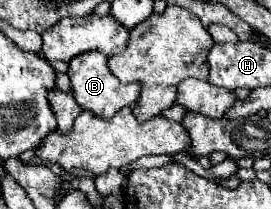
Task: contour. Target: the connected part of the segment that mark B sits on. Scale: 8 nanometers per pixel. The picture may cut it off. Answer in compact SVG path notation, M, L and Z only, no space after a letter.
M86 52L80 56L74 56L70 60L70 70L68 76L72 78L72 88L74 88L74 98L76 102L84 108L94 112L96 116L102 118L112 118L120 108L132 104L138 100L140 84L122 84L108 68L108 58L102 56L102 52Z

